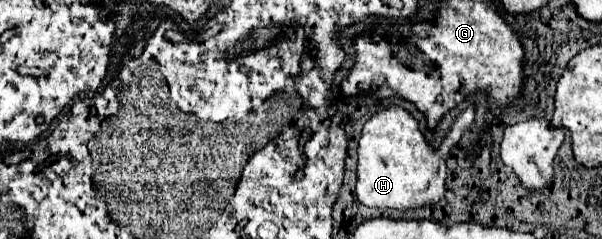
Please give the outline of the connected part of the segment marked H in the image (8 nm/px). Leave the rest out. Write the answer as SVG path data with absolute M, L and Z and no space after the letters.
M388 107L378 111L370 121L364 123L360 147L358 147L358 183L356 197L366 207L378 209L418 209L434 205L444 197L446 181L446 159L450 147L458 143L462 131L474 121L474 107L468 107L450 129L440 149L432 149L418 129L418 121L402 107Z

